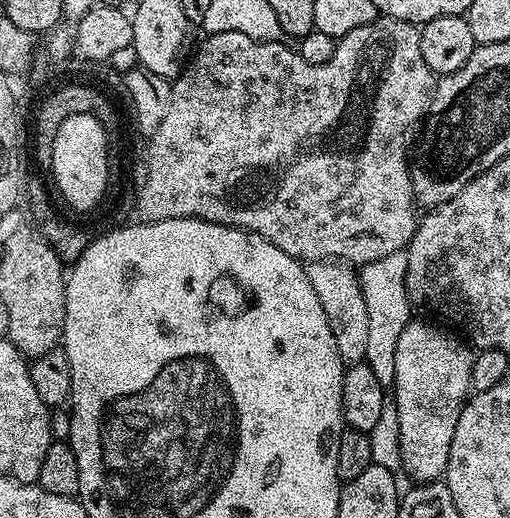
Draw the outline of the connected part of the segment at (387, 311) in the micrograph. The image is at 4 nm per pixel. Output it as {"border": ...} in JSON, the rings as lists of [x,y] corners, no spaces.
{"border":[[[405,250],[388,252],[388,256],[380,256],[380,260],[372,260],[357,271],[364,308],[368,308],[368,352],[364,362],[372,368],[376,380],[380,380],[383,388],[394,385],[396,342],[400,332],[412,321],[412,303],[406,295],[407,272],[408,256]]]}

